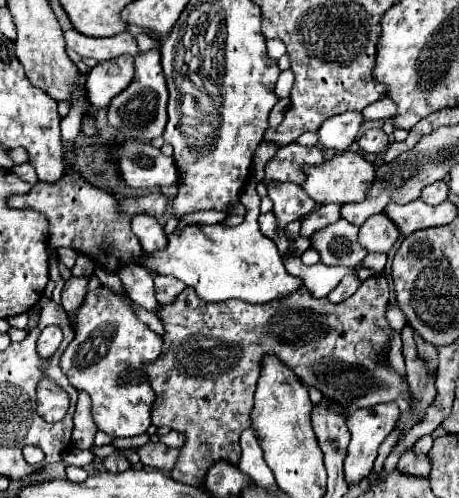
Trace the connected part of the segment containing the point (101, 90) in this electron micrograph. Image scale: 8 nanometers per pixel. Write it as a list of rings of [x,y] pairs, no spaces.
[[[133,57],[97,63],[87,75],[87,95],[95,107],[109,105],[111,97],[121,93],[133,79]]]

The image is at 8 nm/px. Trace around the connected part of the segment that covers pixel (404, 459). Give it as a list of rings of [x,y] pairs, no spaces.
[[[411,449],[405,451],[397,463],[397,471],[413,475],[413,477],[427,477],[431,471],[431,461],[427,455],[415,455]]]

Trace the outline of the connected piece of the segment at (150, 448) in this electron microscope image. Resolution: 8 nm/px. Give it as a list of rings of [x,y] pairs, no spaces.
[[[149,441],[147,445],[139,447],[139,457],[141,457],[141,463],[143,465],[149,465],[149,467],[157,467],[157,469],[171,469],[175,465],[175,459],[179,455],[179,449],[173,449],[173,447],[167,447],[163,443],[153,443]]]

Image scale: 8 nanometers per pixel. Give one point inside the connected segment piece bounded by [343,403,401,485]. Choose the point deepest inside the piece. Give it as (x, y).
(369, 428)

